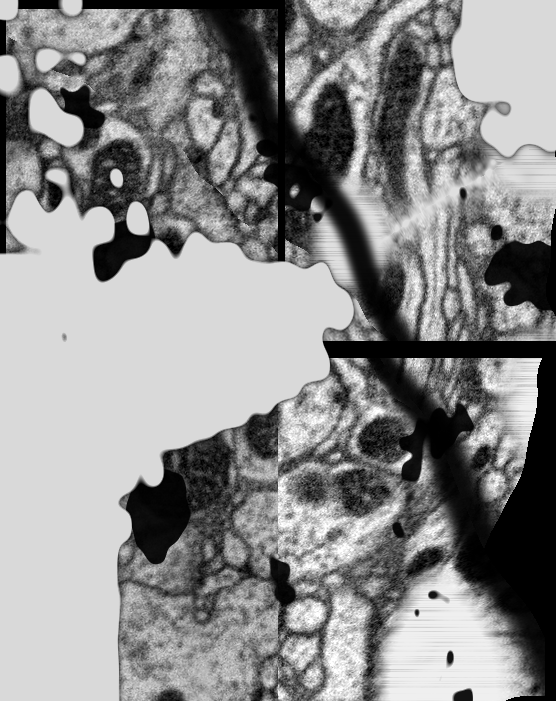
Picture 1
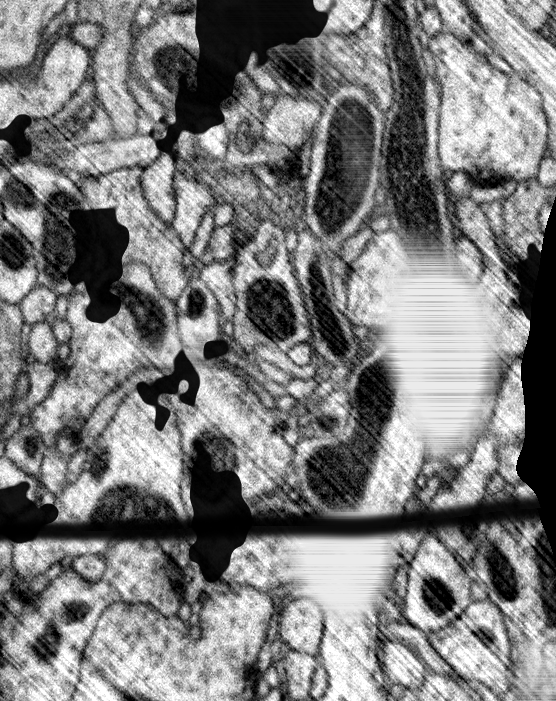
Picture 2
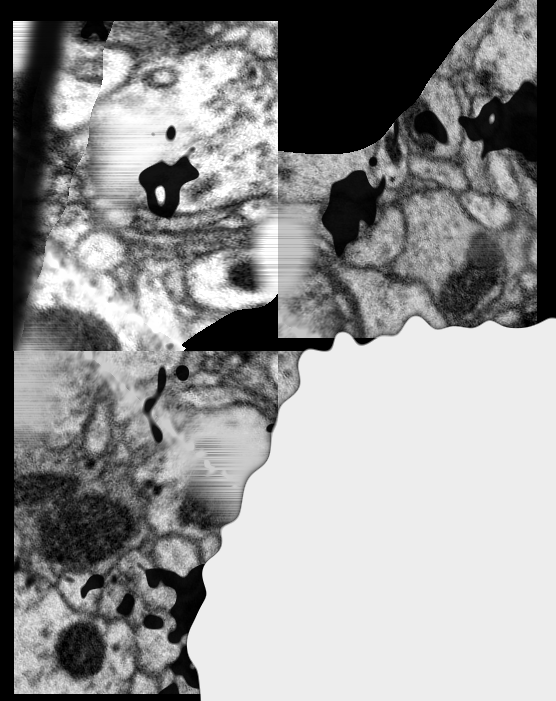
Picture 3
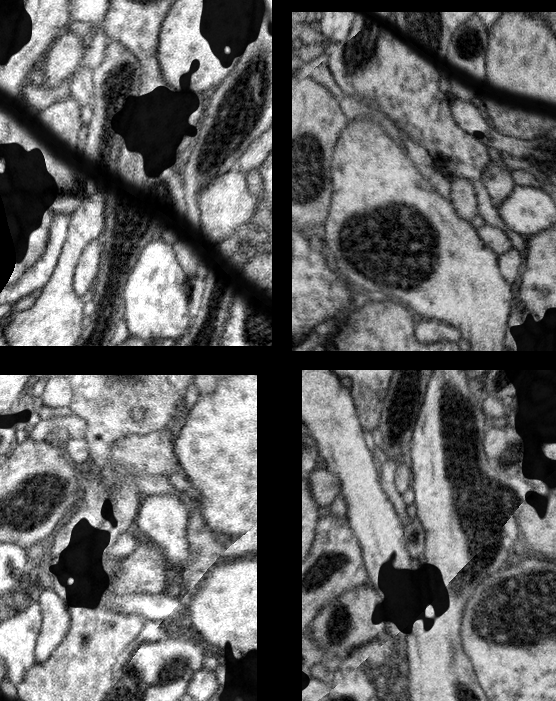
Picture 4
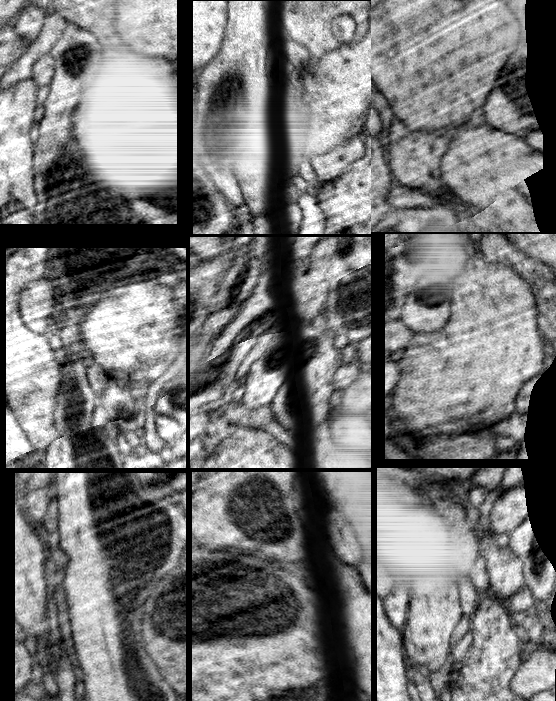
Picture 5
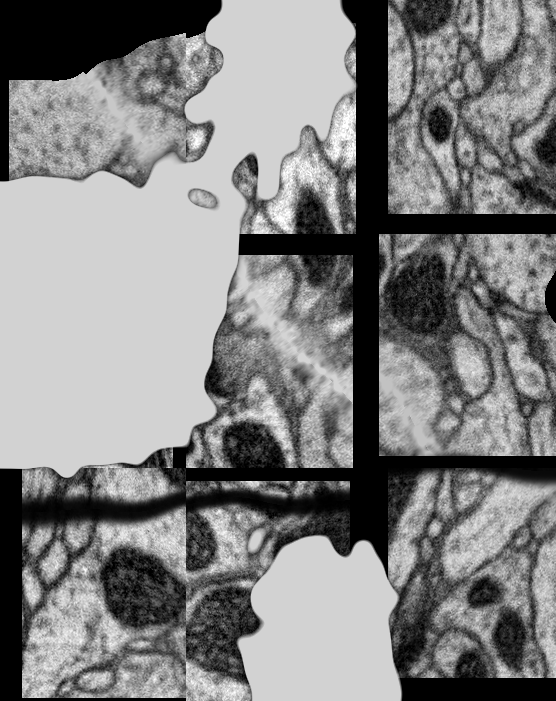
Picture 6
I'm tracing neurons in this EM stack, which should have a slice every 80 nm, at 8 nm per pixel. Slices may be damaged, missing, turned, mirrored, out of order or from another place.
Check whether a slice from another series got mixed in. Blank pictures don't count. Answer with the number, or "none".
3

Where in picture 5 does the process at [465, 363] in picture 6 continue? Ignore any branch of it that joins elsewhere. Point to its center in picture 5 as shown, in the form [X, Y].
[36, 300]

